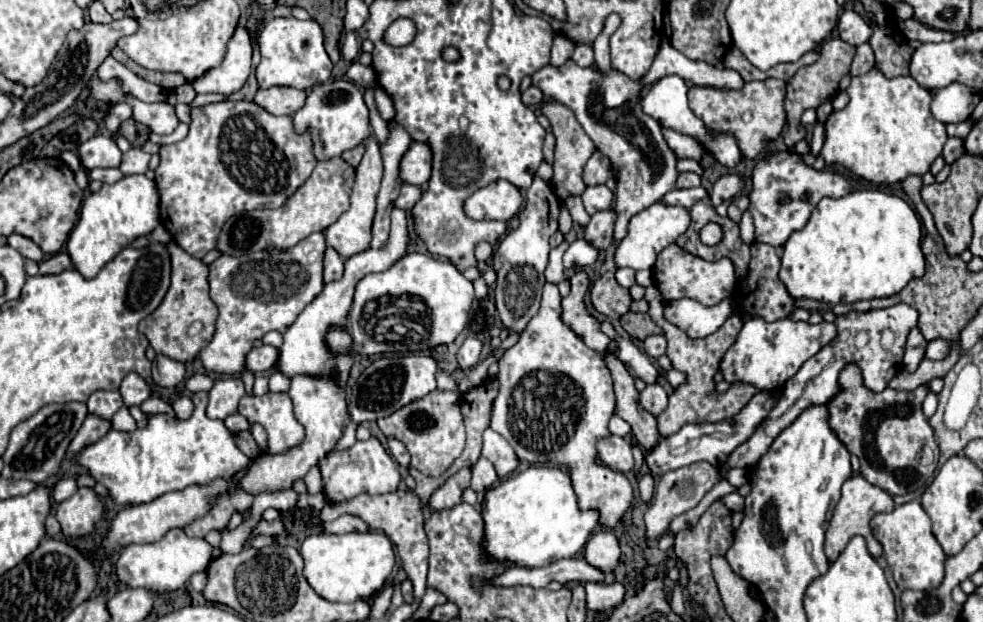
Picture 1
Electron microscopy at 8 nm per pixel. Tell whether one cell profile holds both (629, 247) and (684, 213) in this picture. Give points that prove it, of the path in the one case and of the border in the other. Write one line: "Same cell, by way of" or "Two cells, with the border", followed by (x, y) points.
Same cell, by way of (672, 224)

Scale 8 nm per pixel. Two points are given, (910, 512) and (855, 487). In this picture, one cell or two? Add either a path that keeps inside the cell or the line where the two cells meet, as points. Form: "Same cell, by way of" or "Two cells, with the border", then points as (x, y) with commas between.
Two cells, with the border (883, 555), (882, 545), (874, 538), (870, 522), (876, 514), (892, 512), (896, 504)

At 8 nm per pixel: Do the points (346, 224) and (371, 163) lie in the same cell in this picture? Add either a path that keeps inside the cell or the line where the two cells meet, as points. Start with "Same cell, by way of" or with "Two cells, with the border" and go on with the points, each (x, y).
Same cell, by way of (364, 194)

